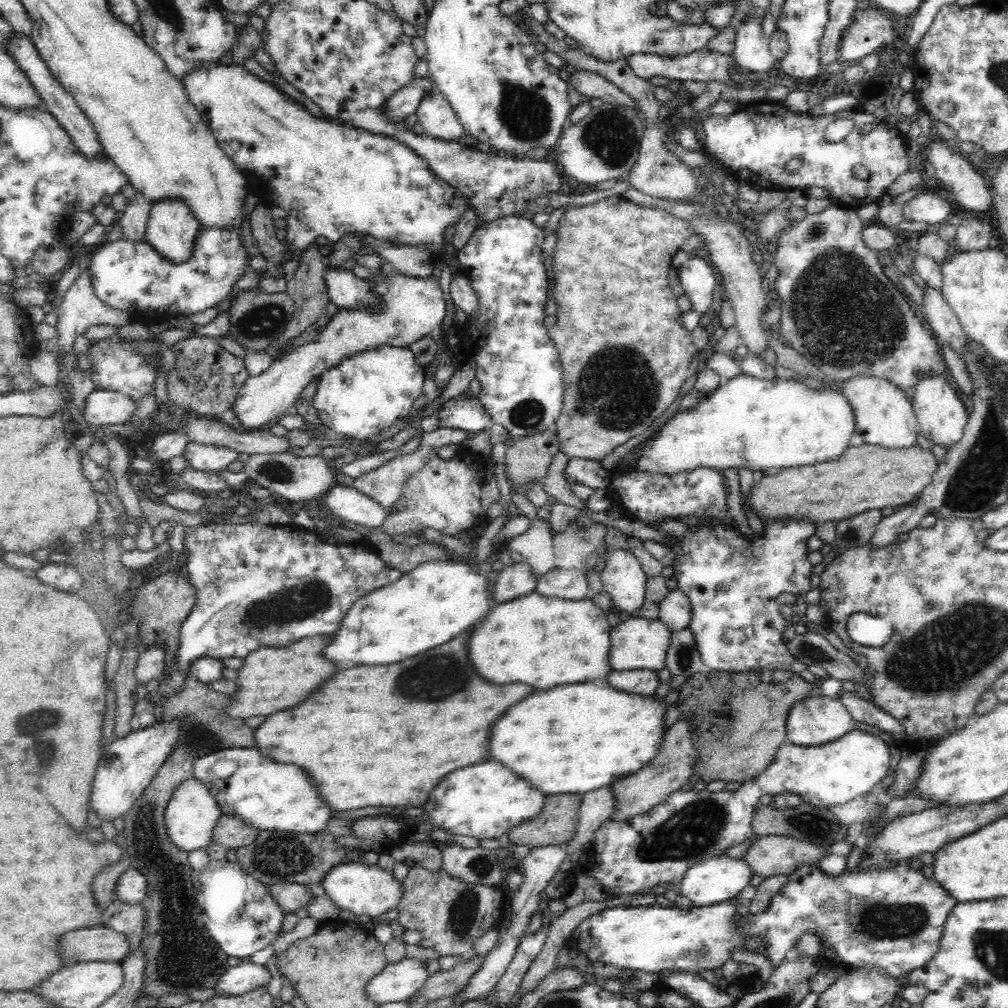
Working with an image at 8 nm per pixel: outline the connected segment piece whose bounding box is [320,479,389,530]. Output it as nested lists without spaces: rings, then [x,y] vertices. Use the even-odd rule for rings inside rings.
[[[340,479],[320,503],[336,516],[374,530],[381,528],[389,515],[378,502]]]

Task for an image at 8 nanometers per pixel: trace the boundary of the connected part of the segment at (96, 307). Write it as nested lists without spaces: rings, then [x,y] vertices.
[[[84,270],[84,272],[80,274],[79,278],[76,279],[63,298],[57,303],[58,308],[54,310],[56,315],[56,324],[54,324],[56,343],[53,354],[56,359],[56,365],[58,365],[58,374],[60,372],[68,372],[63,360],[66,355],[72,353],[74,340],[82,336],[89,326],[105,324],[115,327],[133,321],[133,316],[129,312],[111,309],[94,295],[94,289],[92,289],[92,285],[90,285],[90,273],[88,273],[87,270]]]

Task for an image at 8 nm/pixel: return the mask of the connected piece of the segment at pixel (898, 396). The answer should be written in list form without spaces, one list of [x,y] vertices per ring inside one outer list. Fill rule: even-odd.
[[[851,377],[843,382],[841,391],[853,408],[853,434],[860,436],[862,442],[887,449],[905,449],[917,444],[919,422],[912,412],[910,397],[897,385],[881,377]]]

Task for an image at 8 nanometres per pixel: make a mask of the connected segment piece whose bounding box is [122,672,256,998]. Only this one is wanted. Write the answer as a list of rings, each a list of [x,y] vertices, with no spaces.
[[[190,672],[185,673],[185,682],[181,685],[180,691],[177,694],[166,696],[161,701],[159,706],[162,706],[163,711],[158,719],[160,722],[180,721],[182,737],[177,741],[165,762],[161,764],[158,772],[154,774],[154,778],[144,788],[134,806],[123,817],[122,824],[125,824],[123,852],[126,852],[126,855],[130,857],[130,866],[138,869],[146,877],[146,895],[140,904],[144,908],[145,925],[140,934],[140,950],[143,950],[145,955],[145,972],[143,988],[139,991],[137,998],[144,995],[160,998],[164,995],[190,994],[196,990],[212,989],[229,968],[227,963],[229,957],[209,936],[201,921],[199,909],[196,908],[195,877],[193,870],[190,868],[189,857],[186,856],[187,852],[182,851],[170,842],[163,821],[166,802],[169,801],[180,783],[192,778],[193,764],[196,758],[211,752],[218,752],[219,749],[246,747],[254,749],[256,742],[253,732],[256,729],[252,730],[246,727],[244,719],[230,717],[224,711],[228,704],[228,695],[206,687],[206,683],[194,678]]]

